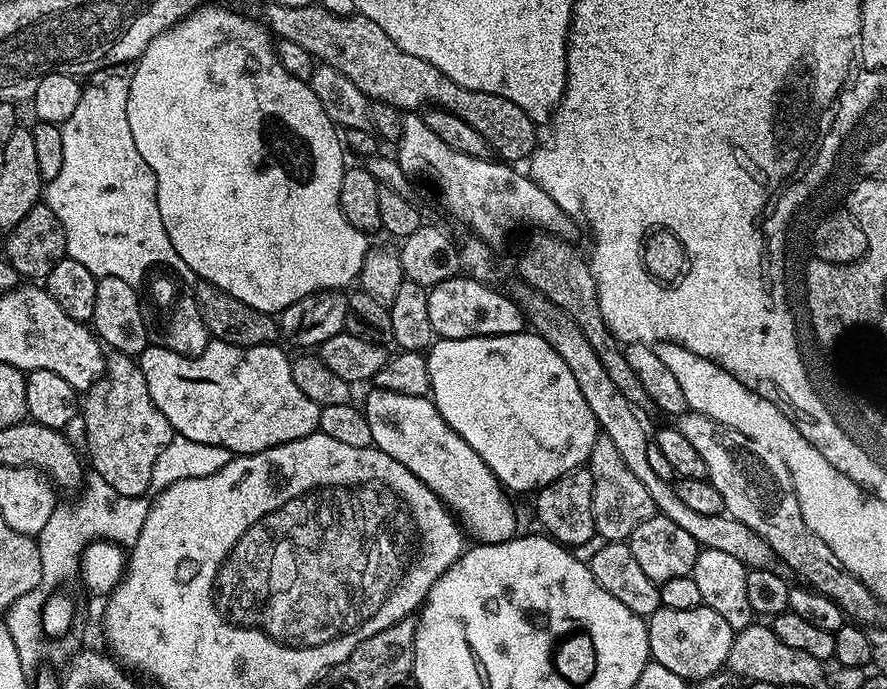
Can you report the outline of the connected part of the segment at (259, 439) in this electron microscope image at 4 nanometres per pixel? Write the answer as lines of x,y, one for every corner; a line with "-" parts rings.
209,339
206,350
197,356
183,356
163,346
149,346
139,355
138,363
154,406
166,414
166,422
170,422
175,435
204,444
209,450
225,448
228,454
253,456
255,452
306,438
320,426
320,405
310,402
310,398
298,390
292,360
280,347
274,343
239,348
230,342

